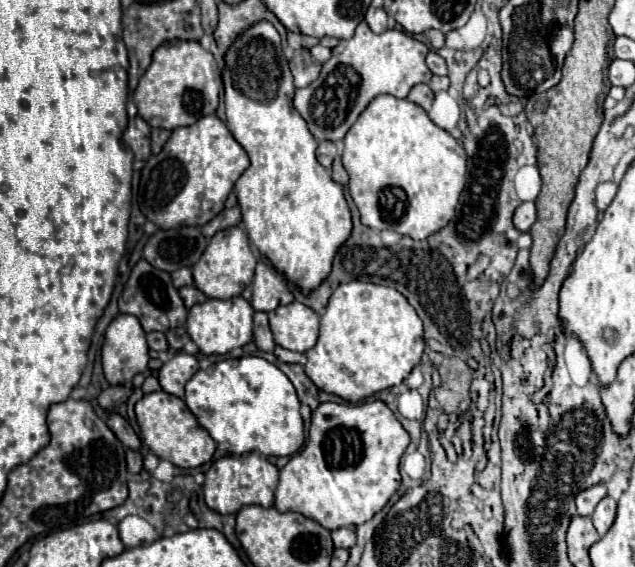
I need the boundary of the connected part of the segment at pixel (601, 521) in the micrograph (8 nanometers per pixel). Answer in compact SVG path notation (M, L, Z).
M604 497L604 499L596 505L596 509L594 509L594 513L592 513L592 523L594 523L596 531L598 531L600 535L604 535L604 533L612 527L614 519L616 519L616 501L614 501L612 497Z

